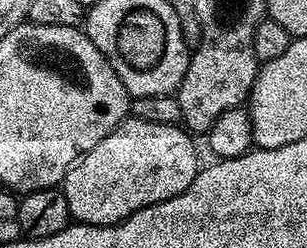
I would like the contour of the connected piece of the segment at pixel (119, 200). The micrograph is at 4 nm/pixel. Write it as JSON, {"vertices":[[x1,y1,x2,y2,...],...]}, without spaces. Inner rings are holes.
{"vertices":[[129,116,120,122,114,131,110,131,110,135,106,135,98,142,94,148,85,153,81,153,76,161,68,169,68,173,64,176,62,182,62,192,66,203,68,204,68,215,73,222,81,225,118,225,121,221,125,221,130,215,134,215,138,211,142,211,146,207,150,207,154,203,162,203,166,199,174,199,174,195,182,195,182,191,186,191,186,187,190,187,190,183,194,183,196,174,202,168,202,160,196,154,196,145,191,141,193,138,180,125,163,125,162,123,146,123,142,119]]}

